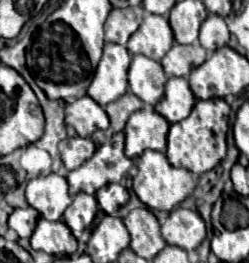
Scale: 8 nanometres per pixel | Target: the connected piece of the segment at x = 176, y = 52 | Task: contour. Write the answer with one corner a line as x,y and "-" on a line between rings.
174,40
168,54
162,58
162,68
166,76
188,76
196,66
200,66
206,60
206,50
196,40
194,44
178,44

